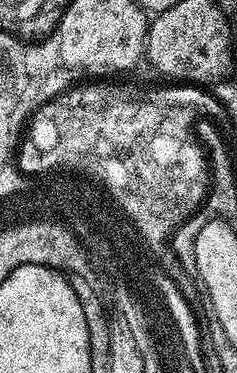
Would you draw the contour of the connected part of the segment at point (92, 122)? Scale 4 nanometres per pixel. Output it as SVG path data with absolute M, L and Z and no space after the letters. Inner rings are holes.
M91 80L88 86L75 86L72 90L64 92L60 98L47 102L31 118L31 127L26 127L25 137L19 146L20 155L28 161L36 156L43 158L47 166L51 162L83 162L83 166L91 166L99 178L107 178L111 186L115 186L115 194L123 198L123 206L135 214L135 218L181 218L184 222L189 218L196 217L195 209L204 205L209 193L209 158L205 153L204 143L201 141L197 126L191 123L191 94L187 94L187 84L163 84L167 86L155 86L152 90L134 90L131 86L118 86L115 80Z

